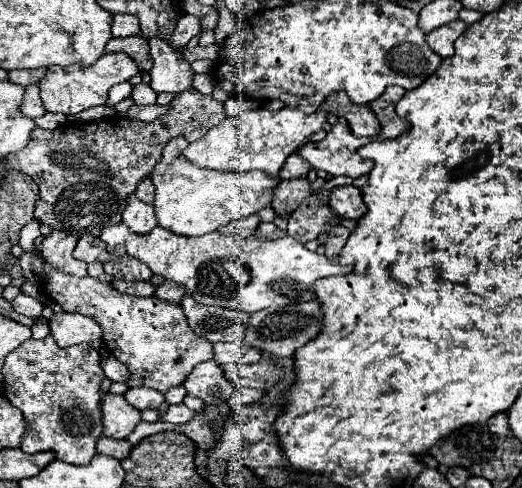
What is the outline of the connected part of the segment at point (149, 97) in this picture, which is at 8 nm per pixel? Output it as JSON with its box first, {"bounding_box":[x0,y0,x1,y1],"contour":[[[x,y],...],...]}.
{"bounding_box":[131,83,157,105],"contour":[[[139,83],[139,85],[133,87],[133,95],[131,95],[131,97],[133,97],[133,101],[135,101],[137,105],[155,105],[155,97],[157,97],[157,93],[151,91],[149,85]]]}

